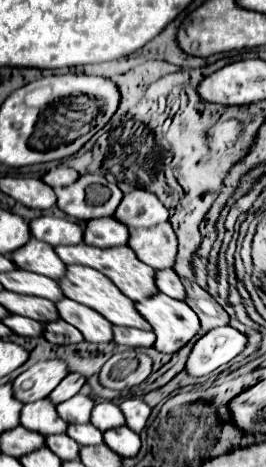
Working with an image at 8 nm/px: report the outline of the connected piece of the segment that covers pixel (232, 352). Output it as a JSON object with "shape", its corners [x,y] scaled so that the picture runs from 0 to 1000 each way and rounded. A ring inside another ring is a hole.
{"shape":[[[865,696],[812,700],[737,730],[699,777],[699,794],[722,807],[759,807],[805,794],[812,786],[872,773],[887,760],[917,752],[925,739],[932,722],[895,704]]]}

